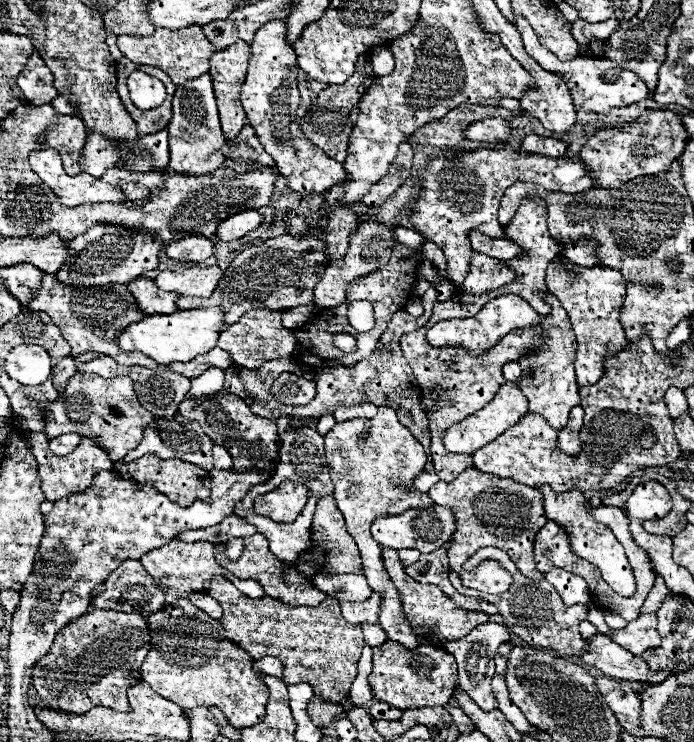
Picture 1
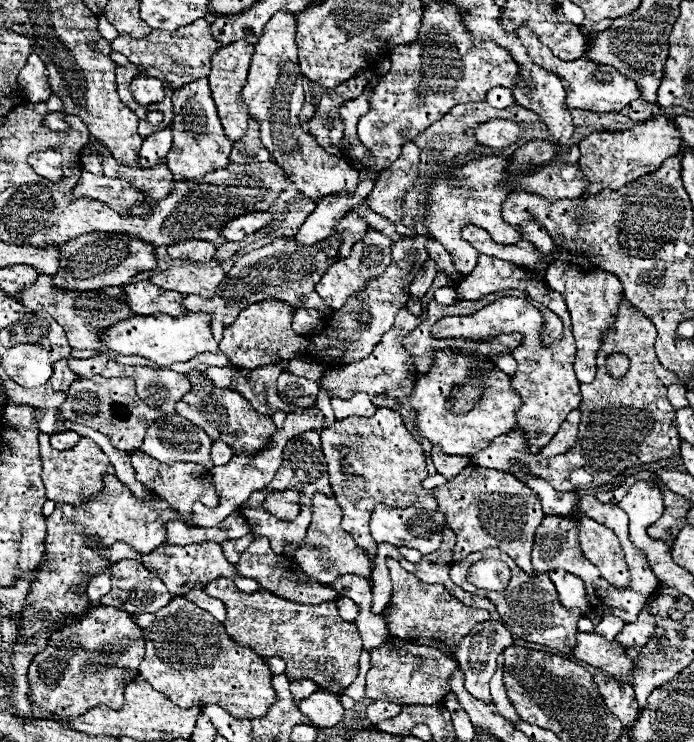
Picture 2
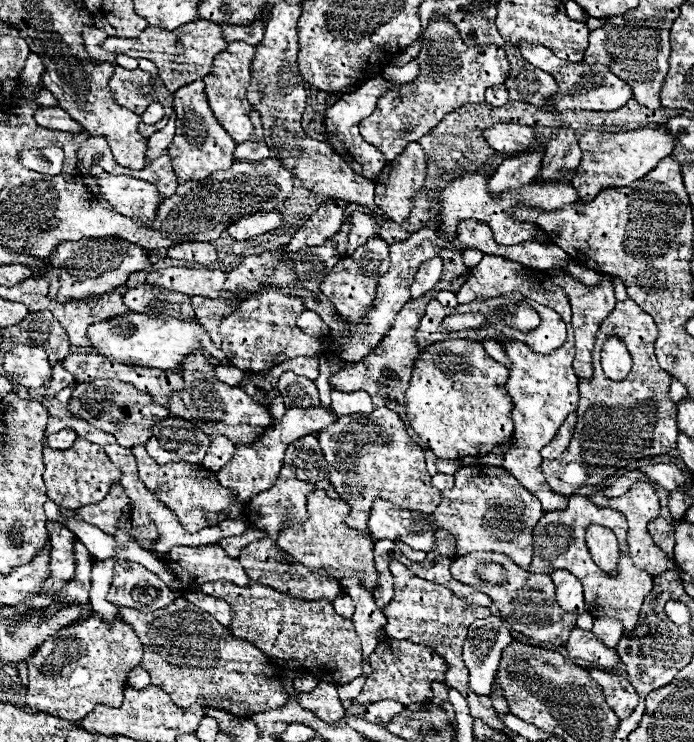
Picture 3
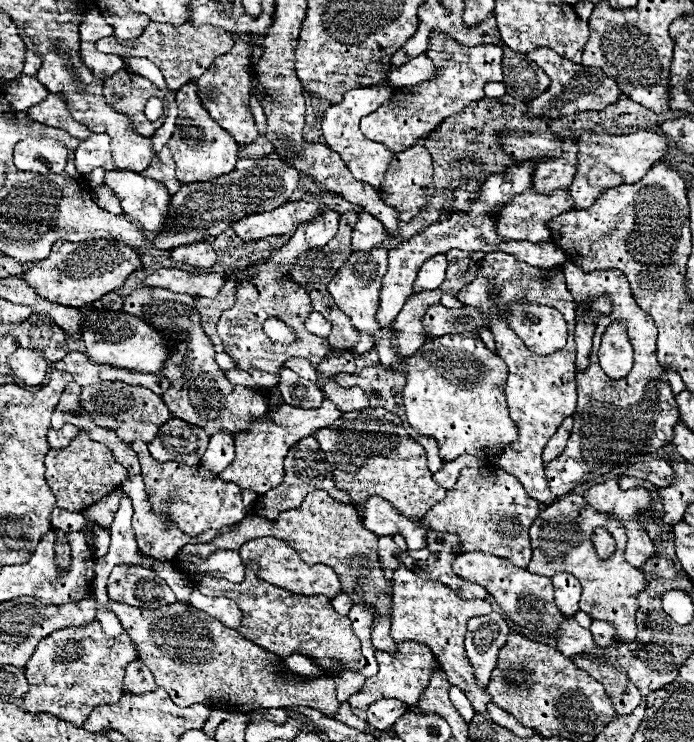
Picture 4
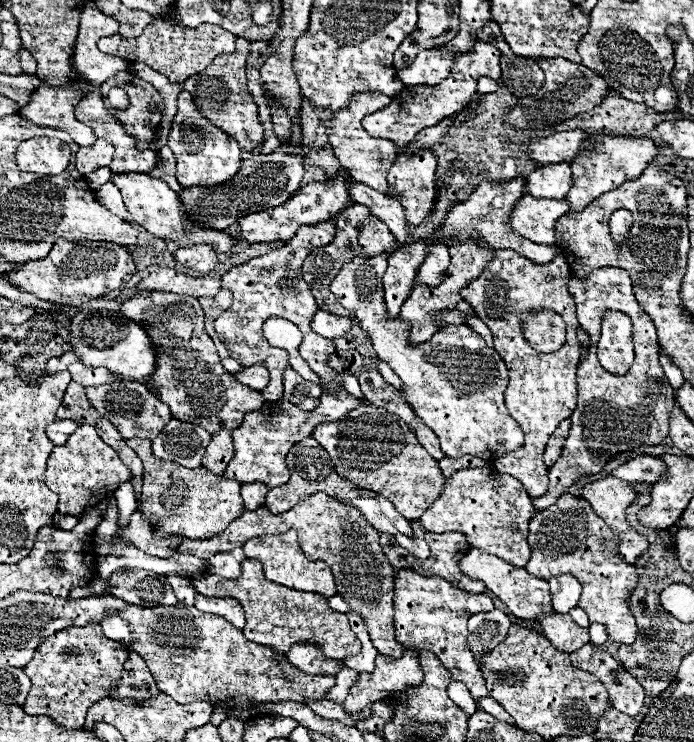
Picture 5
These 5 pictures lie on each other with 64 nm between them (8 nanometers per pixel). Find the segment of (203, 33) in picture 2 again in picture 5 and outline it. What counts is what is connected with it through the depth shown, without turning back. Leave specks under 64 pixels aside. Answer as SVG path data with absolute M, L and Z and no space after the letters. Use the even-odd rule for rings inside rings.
M152 20L146 26L146 30L142 32L142 36L138 36L134 40L122 40L122 36L114 34L108 38L100 38L98 48L104 54L120 56L128 62L144 60L148 66L152 66L160 74L168 76L170 82L182 84L192 74L200 74L206 66L210 66L218 54L234 52L234 42L236 42L234 34L230 34L224 28L218 28L214 24L200 24L198 28L186 28L186 26L172 24L170 20Z

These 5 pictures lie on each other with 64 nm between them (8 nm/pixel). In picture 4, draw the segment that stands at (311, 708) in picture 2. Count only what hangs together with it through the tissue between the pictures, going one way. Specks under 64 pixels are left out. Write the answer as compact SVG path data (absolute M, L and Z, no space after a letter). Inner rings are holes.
M110 600L110 608L140 646L140 660L150 668L156 686L166 690L178 706L202 702L210 708L222 708L236 714L248 714L260 708L308 706L328 718L334 718L340 710L332 678L306 682L304 678L294 676L280 656L258 648L234 628L226 628L216 618L190 604L176 602L158 610L144 610Z

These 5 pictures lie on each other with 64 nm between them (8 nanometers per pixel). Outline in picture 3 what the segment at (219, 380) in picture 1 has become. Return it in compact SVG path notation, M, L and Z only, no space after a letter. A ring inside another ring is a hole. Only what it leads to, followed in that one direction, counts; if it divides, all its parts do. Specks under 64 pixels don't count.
M216 366L214 368L216 372L216 378L222 382L222 384L228 384L228 386L238 386L242 382L242 378L246 376L240 368L234 368L234 366Z

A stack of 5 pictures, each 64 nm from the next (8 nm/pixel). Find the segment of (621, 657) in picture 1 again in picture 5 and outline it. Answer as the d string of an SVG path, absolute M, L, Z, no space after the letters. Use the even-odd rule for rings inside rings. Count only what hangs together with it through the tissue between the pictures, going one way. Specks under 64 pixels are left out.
M566 614L566 616L546 616L540 618L540 624L548 636L548 640L560 650L560 652L576 652L578 648L582 648L586 642L590 642L588 636L588 628L578 628L574 624L574 620Z

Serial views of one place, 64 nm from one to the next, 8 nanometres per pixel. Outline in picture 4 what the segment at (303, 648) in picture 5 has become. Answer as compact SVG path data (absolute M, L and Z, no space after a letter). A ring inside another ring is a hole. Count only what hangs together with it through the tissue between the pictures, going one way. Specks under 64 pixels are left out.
M292 654L292 656L288 656L286 660L286 666L294 672L294 674L300 674L300 676L314 676L314 678L318 678L322 672L320 672L320 668L310 660L310 658L306 658L306 656L302 656L302 654Z

